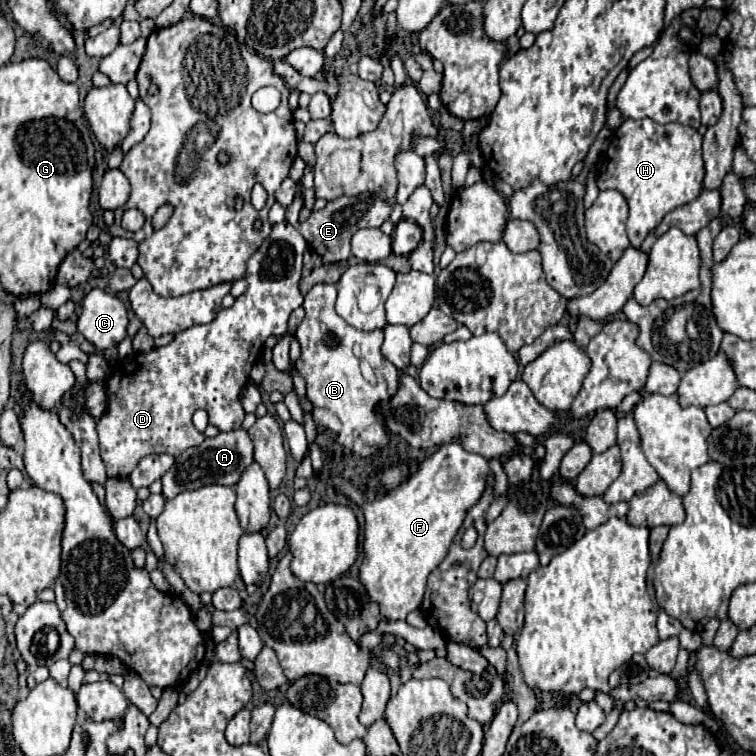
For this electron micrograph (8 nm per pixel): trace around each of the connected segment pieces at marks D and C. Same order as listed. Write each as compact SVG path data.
M283 221L273 225L271 235L247 261L247 291L235 299L233 307L221 309L219 315L207 325L195 325L173 335L173 341L165 347L151 349L145 355L138 353L134 359L113 371L107 379L107 409L101 419L97 419L101 459L109 477L129 477L139 461L151 453L179 457L189 447L199 447L199 443L203 443L203 433L199 433L191 423L195 409L205 409L209 413L209 423L219 431L231 431L243 423L245 411L239 399L241 391L249 383L249 371L259 359L267 337L283 337L289 331L287 321L291 311L303 303L299 279L303 271L303 253L307 247L307 241L291 223Z
M99 287L85 295L77 331L97 349L117 347L127 335L127 307L117 297Z

